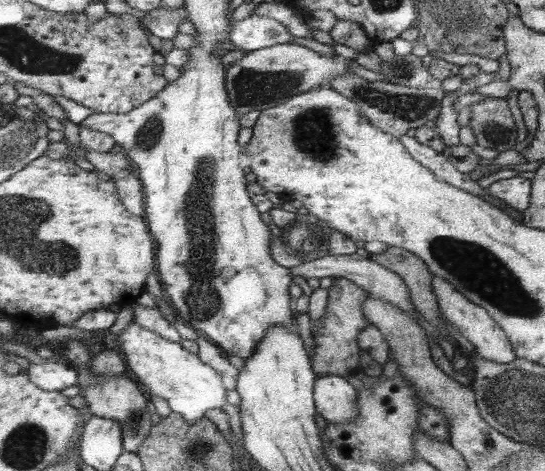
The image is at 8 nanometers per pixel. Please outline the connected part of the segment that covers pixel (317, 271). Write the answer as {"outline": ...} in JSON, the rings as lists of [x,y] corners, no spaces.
{"outline":[[[358,253],[350,255],[325,255],[322,258],[316,258],[308,262],[302,262],[300,265],[291,267],[294,271],[294,276],[300,276],[308,280],[310,278],[323,278],[328,277],[334,278],[345,278],[356,285],[362,286],[370,295],[376,299],[383,299],[386,302],[401,307],[401,310],[408,312],[414,318],[414,312],[412,308],[414,306],[413,300],[411,299],[410,288],[404,282],[404,279],[395,273],[391,269],[384,267],[380,262],[374,261],[371,257],[363,257]]]}

